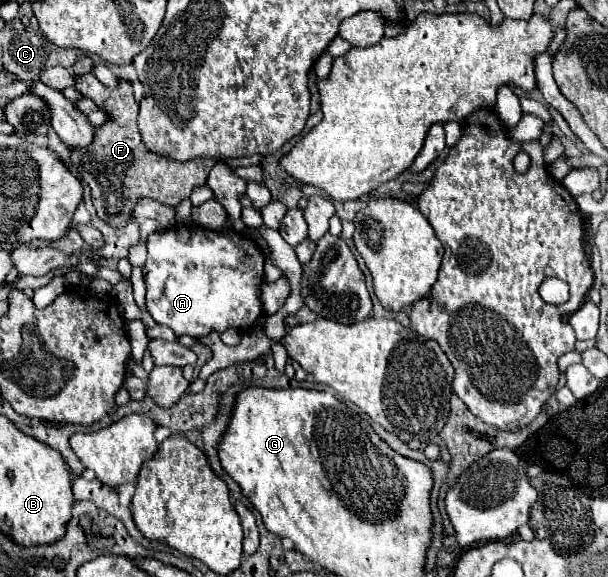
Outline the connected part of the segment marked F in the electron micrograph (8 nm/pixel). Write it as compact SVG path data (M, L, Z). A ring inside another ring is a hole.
M91 72L75 74L75 88L83 98L93 100L105 114L107 122L95 128L93 142L87 148L69 148L71 162L79 176L89 184L93 206L97 216L111 226L125 226L133 218L133 208L141 198L153 198L165 206L177 206L191 196L191 190L203 184L209 170L215 166L215 158L191 158L179 162L167 156L159 156L143 144L137 128L139 104L133 98L133 86L129 80L119 80L115 90L101 84Z

